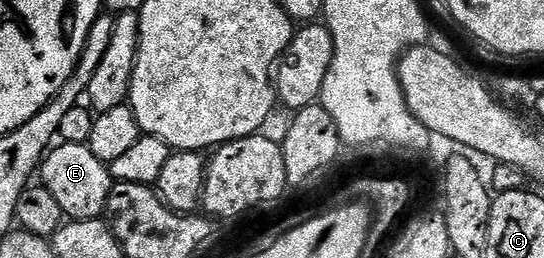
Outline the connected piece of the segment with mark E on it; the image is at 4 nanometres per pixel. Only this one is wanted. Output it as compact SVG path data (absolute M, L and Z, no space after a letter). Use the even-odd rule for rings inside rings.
M58 144L50 148L39 166L39 181L59 202L62 214L70 221L98 219L109 208L111 187L115 184L106 162L95 159L88 144Z

